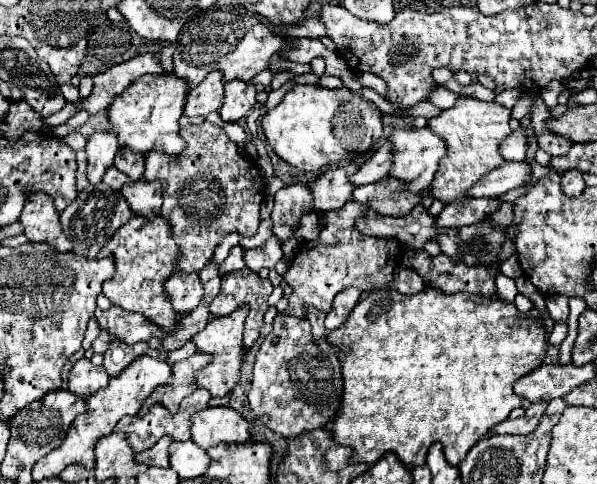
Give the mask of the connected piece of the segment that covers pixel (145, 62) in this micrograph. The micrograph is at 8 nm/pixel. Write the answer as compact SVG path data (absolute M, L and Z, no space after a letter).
M148 52L148 54L140 54L128 62L122 62L102 74L98 74L94 78L94 90L92 94L84 100L84 110L88 110L90 114L106 110L108 104L112 102L110 98L120 94L122 90L128 88L128 84L132 84L136 78L144 76L144 74L168 74L166 68L162 68L162 64L158 62L160 56L156 56L158 52Z

